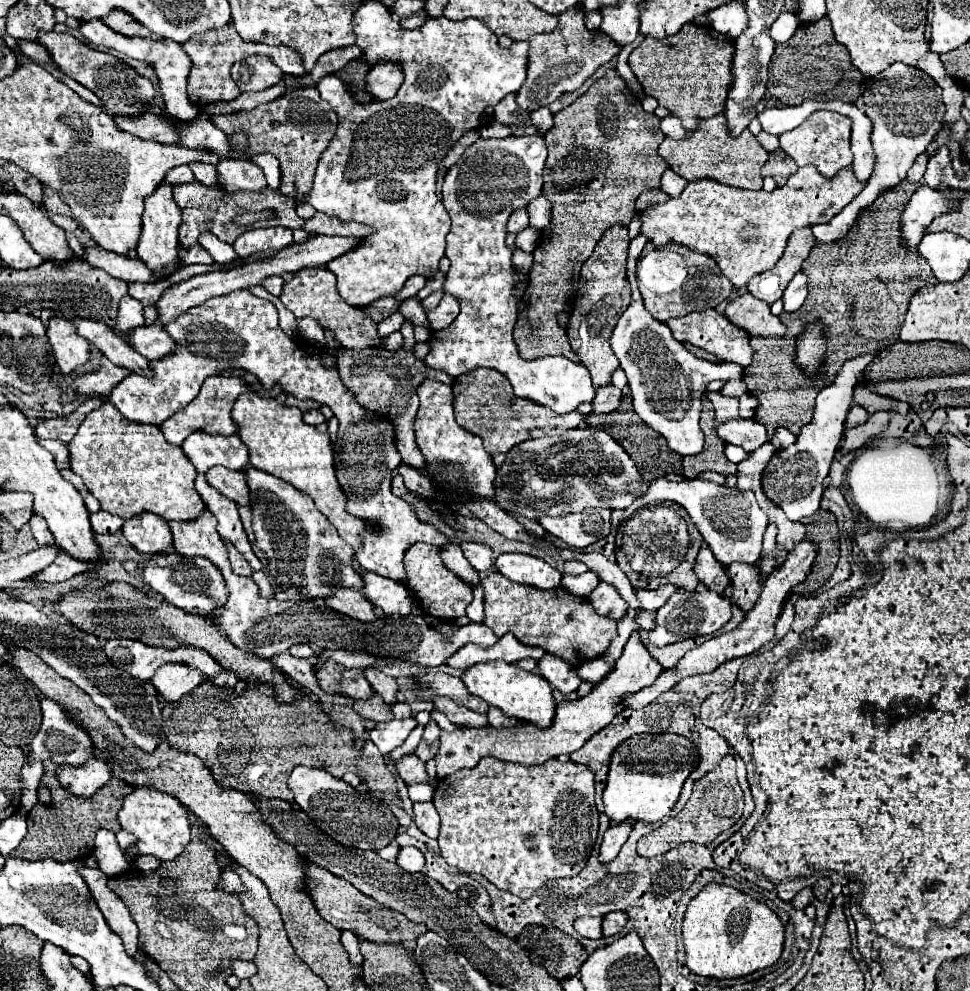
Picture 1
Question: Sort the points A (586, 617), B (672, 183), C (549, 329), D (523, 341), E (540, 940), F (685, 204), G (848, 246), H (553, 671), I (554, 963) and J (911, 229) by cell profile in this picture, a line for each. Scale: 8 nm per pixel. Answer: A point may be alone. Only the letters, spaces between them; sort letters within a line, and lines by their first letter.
A
B
C D
E I
F
G
H
J

